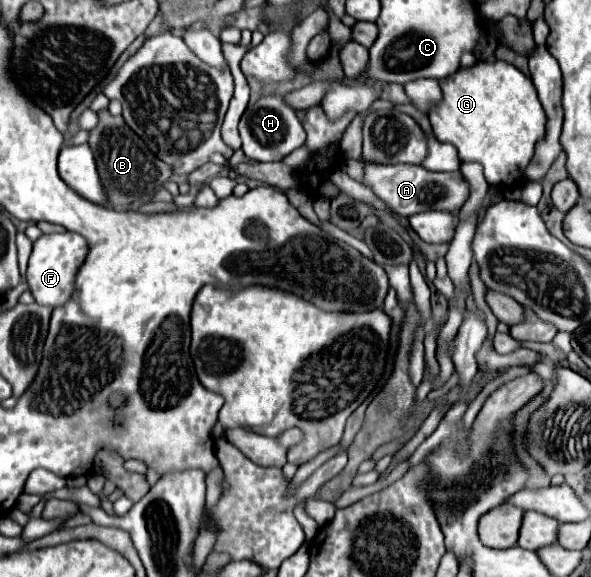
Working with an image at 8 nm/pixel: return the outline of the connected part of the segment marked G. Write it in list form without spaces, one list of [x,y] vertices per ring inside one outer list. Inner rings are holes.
[[[478,60],[472,68],[460,68],[456,74],[440,80],[440,86],[444,100],[428,114],[436,138],[440,142],[454,144],[462,162],[478,162],[484,168],[484,178],[490,186],[496,186],[500,190],[516,188],[522,182],[528,164],[534,162],[536,144],[544,138],[548,122],[532,80],[508,62],[498,60],[490,64]]]

